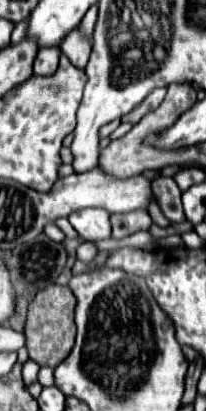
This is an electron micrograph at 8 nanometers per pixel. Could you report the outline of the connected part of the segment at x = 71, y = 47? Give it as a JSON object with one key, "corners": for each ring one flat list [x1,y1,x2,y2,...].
{"corners":[[75,27,71,33,67,33,67,37,59,43,59,47,75,67,83,69,87,65,89,53,91,53,91,39,87,35,83,35,79,31,79,27]]}

